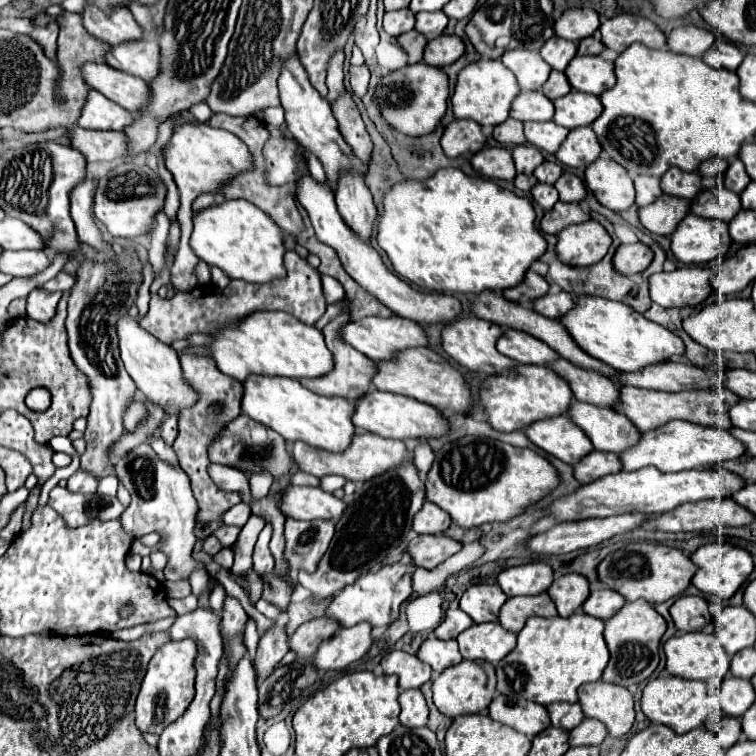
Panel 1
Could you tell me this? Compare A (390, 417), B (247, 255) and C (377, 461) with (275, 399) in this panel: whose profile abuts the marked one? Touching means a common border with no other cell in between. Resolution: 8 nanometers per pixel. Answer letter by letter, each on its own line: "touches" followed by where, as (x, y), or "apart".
A: touches (351, 417)
B: apart
C: touches (324, 448)

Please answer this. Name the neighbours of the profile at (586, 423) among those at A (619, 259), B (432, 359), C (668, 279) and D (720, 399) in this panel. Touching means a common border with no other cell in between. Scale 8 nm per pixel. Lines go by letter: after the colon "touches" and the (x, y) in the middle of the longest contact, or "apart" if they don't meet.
A: apart
B: apart
C: apart
D: touches (627, 418)

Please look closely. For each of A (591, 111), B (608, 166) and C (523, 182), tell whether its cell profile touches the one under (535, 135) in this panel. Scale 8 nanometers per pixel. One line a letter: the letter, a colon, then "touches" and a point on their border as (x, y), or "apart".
A: touches (560, 124)
B: apart
C: apart

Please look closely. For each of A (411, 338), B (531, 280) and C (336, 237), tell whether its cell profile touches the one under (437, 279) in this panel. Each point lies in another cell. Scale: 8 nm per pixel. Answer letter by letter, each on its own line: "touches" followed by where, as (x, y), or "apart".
A: apart
B: touches (519, 283)
C: touches (435, 291)

